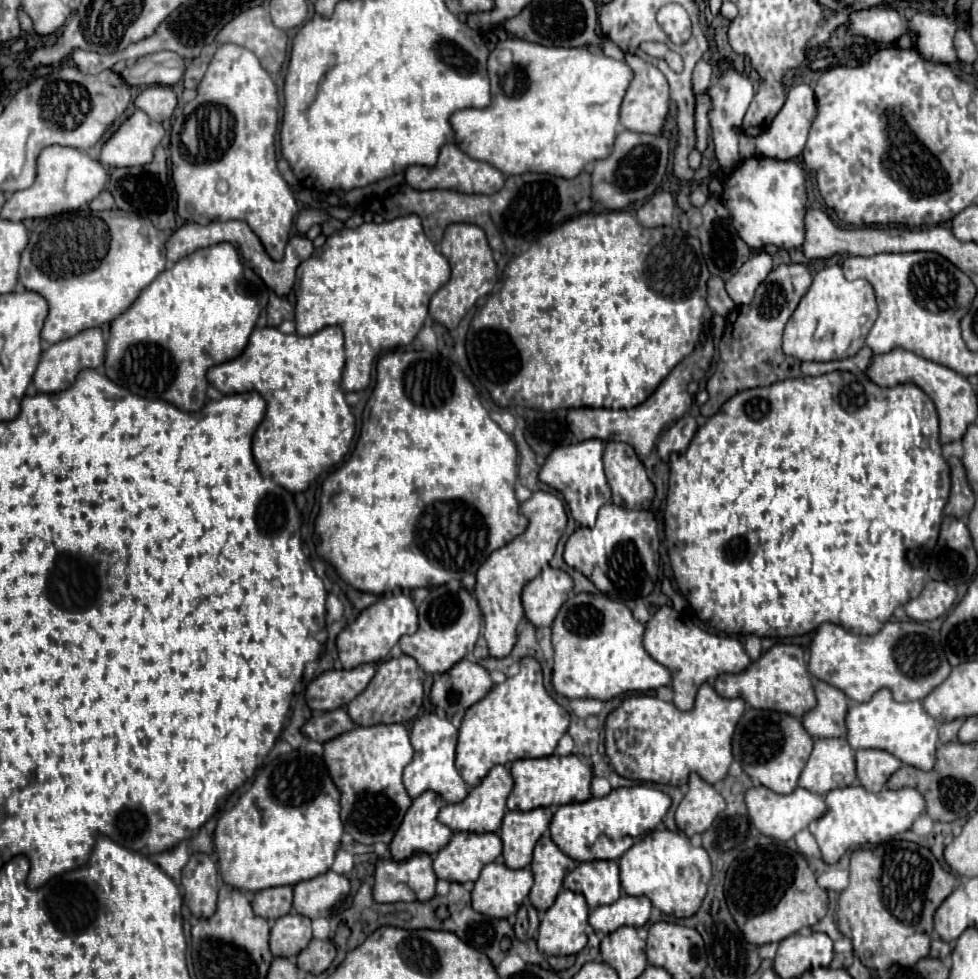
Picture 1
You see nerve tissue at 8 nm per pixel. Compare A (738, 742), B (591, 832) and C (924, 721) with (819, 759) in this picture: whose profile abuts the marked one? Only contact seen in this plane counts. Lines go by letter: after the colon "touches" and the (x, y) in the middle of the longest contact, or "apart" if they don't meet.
A: touches (805, 763)
B: apart
C: touches (850, 744)

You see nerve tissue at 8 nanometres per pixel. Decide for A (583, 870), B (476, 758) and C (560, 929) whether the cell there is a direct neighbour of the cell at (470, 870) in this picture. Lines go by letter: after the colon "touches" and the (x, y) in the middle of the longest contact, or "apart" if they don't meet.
A: apart
B: apart
C: apart

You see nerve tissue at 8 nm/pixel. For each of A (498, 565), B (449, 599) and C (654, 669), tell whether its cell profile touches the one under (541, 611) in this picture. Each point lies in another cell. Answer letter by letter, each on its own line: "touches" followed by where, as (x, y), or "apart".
A: touches (524, 588)
B: apart
C: touches (560, 608)

